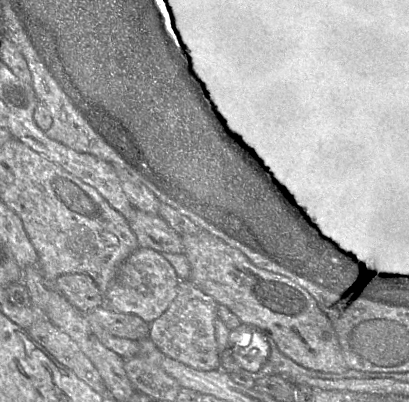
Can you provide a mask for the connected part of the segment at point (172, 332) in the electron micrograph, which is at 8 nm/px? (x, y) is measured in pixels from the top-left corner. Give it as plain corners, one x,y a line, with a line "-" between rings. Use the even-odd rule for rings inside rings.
188,279
179,280
177,295
167,310
150,323
149,339
166,356
200,371
220,368
215,320
218,303

